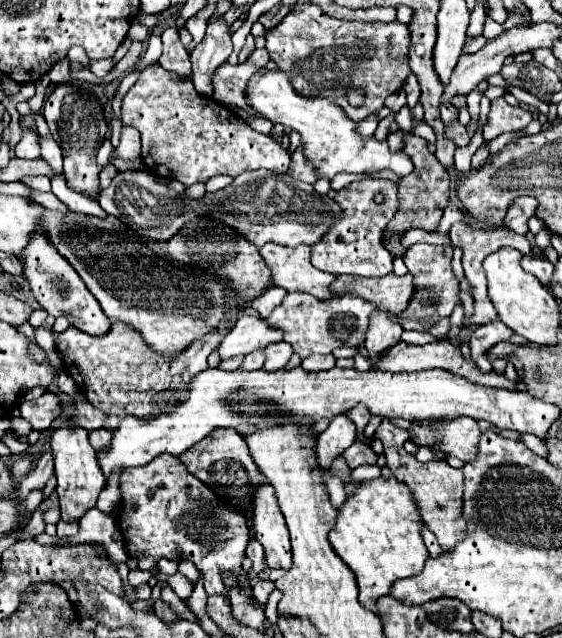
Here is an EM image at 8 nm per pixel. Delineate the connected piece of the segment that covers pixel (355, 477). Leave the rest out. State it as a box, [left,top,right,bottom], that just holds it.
[351,465,381,481]

